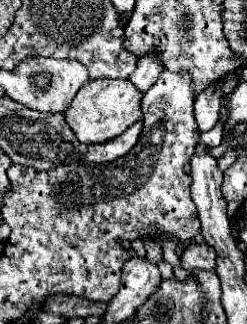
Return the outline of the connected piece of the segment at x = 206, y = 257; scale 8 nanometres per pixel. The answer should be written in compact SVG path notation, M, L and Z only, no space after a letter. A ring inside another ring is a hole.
M189 243L185 251L181 253L181 267L187 271L193 271L193 269L213 271L215 269L215 249L209 247L207 243L203 245Z

